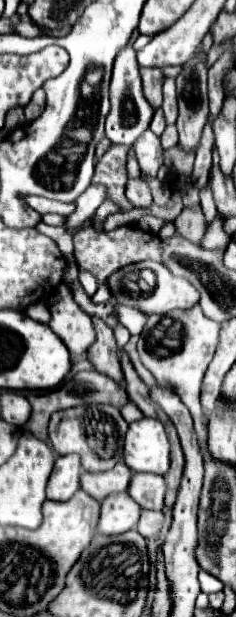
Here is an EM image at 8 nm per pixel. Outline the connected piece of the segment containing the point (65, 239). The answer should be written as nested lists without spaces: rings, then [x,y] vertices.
[[[40,222],[36,226],[36,230],[42,232],[42,234],[46,234],[48,238],[52,238],[58,244],[58,248],[60,248],[60,252],[62,252],[64,258],[68,258],[68,260],[72,258],[72,234],[68,230],[60,228],[60,226],[58,228],[52,228],[52,226],[44,224],[44,222]]]

